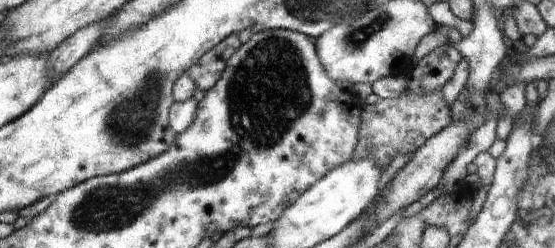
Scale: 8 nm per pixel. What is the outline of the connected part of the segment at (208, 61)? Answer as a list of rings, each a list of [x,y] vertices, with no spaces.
[[[230,33],[226,39],[222,39],[218,45],[209,49],[194,65],[190,66],[188,75],[198,89],[208,91],[216,85],[221,73],[226,69],[228,59],[234,55],[241,44],[238,33]]]

